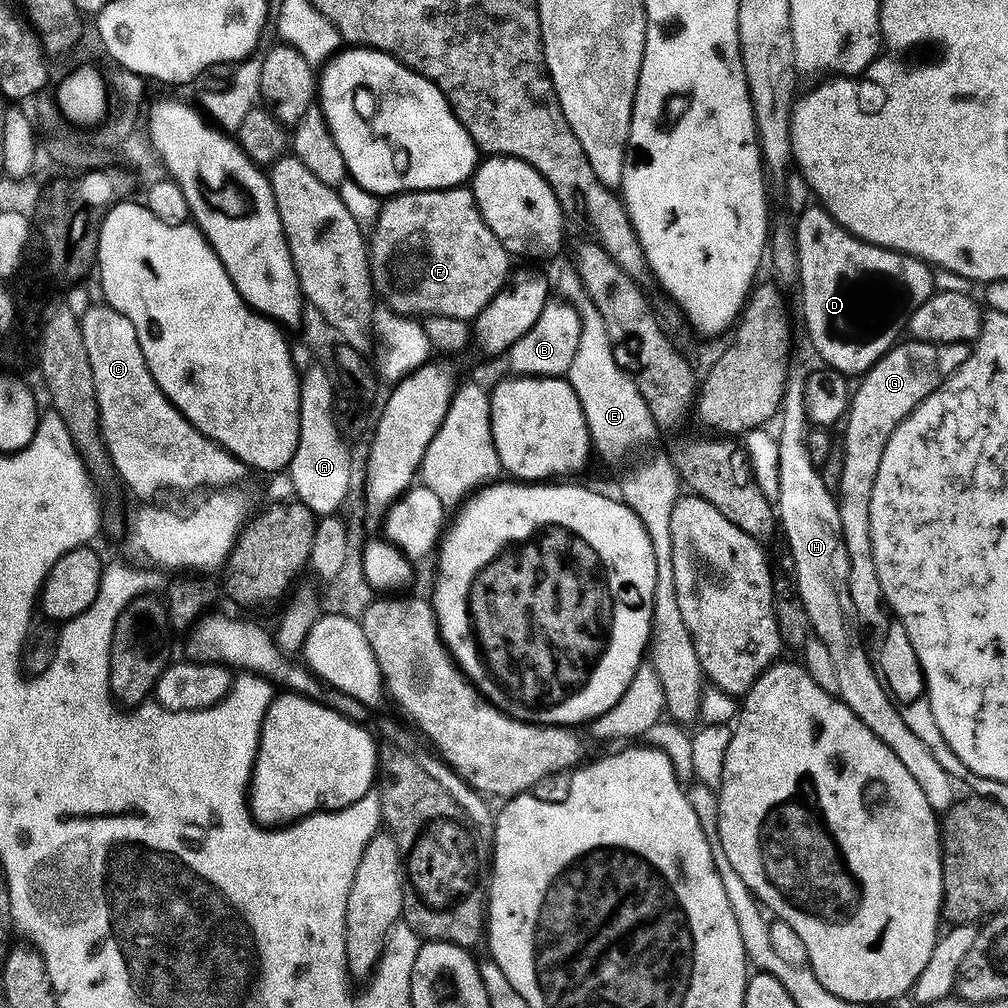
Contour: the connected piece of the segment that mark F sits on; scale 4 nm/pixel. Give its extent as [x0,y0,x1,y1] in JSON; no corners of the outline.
[368,187,510,322]

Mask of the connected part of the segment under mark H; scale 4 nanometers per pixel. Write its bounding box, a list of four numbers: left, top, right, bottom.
[776,375,955,814]

